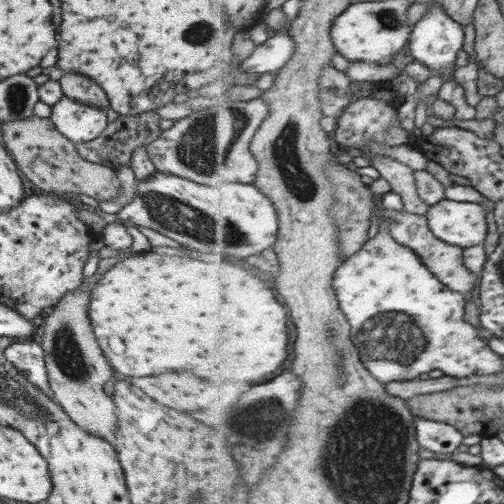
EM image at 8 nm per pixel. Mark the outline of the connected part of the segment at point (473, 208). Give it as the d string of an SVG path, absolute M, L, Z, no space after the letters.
M446 198L431 206L427 217L434 234L450 244L467 249L487 242L489 217L482 203Z

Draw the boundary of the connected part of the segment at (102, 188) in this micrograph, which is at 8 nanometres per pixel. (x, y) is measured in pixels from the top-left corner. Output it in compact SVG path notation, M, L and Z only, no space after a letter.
M35 114L22 120L9 120L2 123L4 147L20 168L20 172L41 192L85 194L97 201L115 198L121 191L117 171L82 158L75 144L58 132L49 118Z

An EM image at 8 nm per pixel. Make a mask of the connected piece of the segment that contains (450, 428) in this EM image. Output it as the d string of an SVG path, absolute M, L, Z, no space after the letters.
M417 416L419 441L434 453L453 454L464 444L465 434L457 426Z

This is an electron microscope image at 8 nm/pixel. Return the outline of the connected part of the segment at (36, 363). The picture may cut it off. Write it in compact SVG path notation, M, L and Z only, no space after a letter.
M32 338L16 340L5 350L5 355L32 384L52 397L45 354L37 341Z

